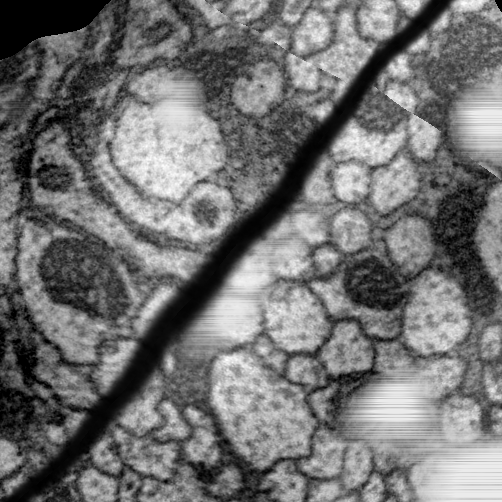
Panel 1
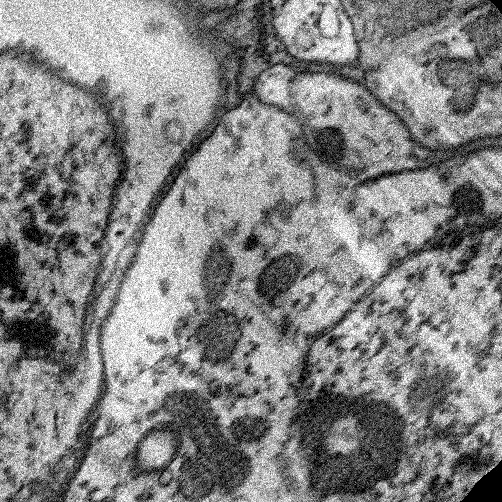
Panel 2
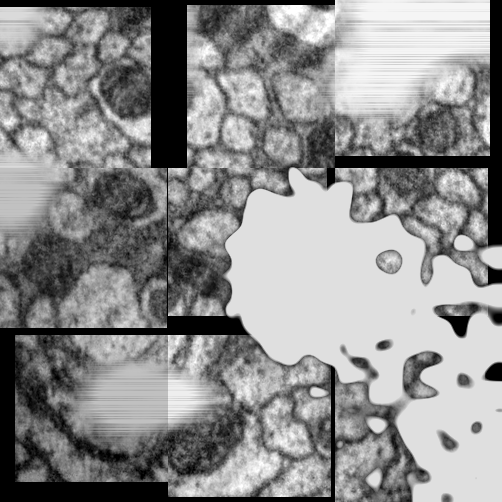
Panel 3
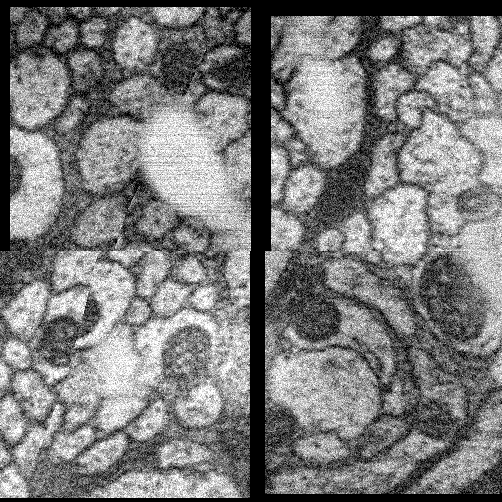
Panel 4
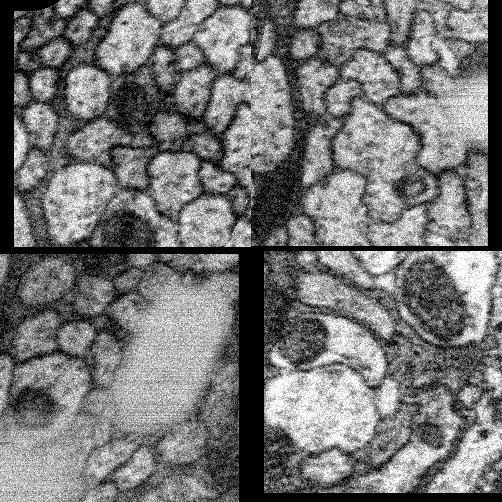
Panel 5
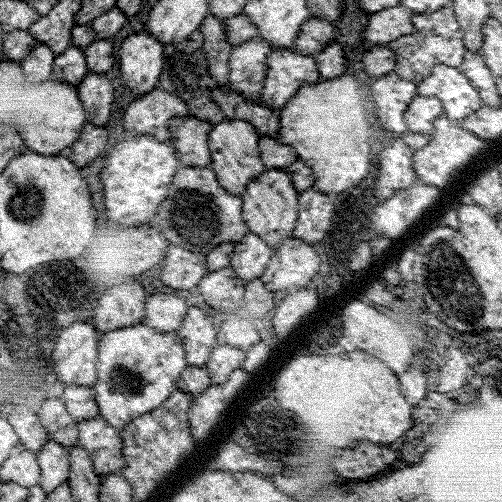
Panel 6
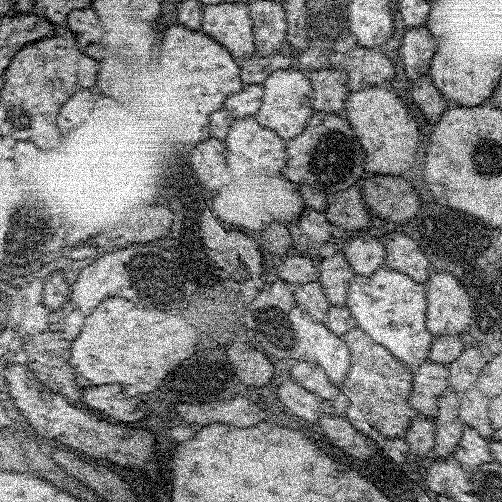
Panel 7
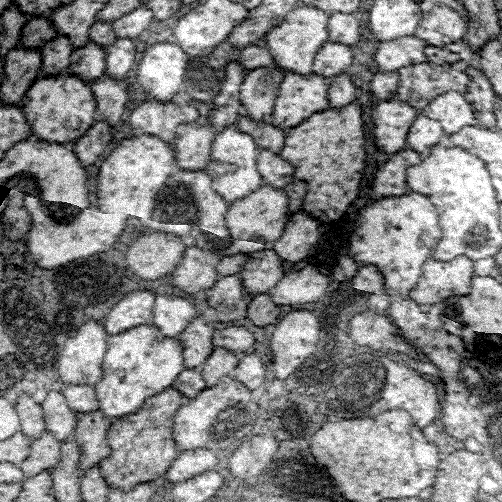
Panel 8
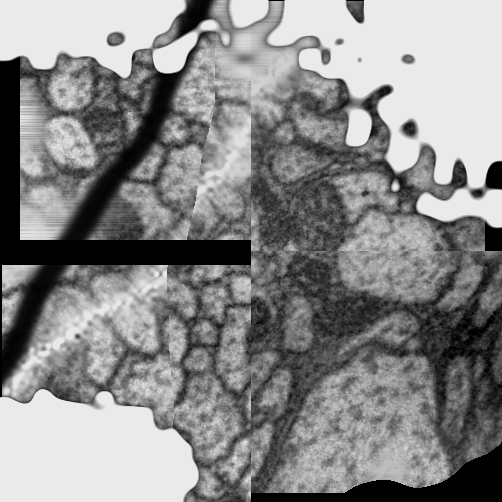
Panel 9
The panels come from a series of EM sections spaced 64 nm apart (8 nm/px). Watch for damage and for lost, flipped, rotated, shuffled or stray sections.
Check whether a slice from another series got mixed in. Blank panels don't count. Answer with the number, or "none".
2

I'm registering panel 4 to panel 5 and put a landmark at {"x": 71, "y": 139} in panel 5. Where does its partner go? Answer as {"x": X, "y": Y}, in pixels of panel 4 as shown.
{"x": 113, "y": 96}

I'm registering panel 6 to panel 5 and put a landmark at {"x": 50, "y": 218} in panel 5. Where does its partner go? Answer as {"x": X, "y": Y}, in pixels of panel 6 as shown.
{"x": 109, "y": 188}

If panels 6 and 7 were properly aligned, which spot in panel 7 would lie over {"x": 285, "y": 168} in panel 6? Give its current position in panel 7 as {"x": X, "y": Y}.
{"x": 235, "y": 112}

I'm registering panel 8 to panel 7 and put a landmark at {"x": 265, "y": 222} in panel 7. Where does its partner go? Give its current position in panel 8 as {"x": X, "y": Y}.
{"x": 278, "y": 291}

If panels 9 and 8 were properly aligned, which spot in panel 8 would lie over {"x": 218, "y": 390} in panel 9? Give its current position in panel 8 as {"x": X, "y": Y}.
{"x": 162, "y": 438}

